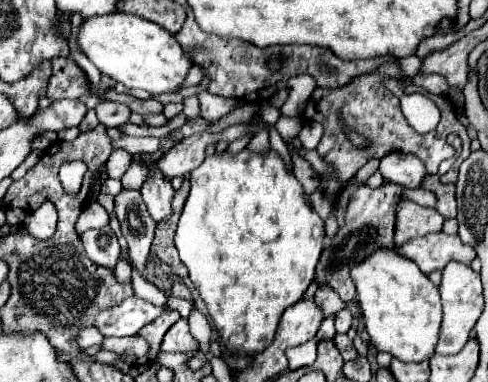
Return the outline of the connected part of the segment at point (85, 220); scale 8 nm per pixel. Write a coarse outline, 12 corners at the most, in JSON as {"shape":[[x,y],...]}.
{"shape":[[97,201],[83,207],[75,227],[83,233],[109,225],[109,213]]}

